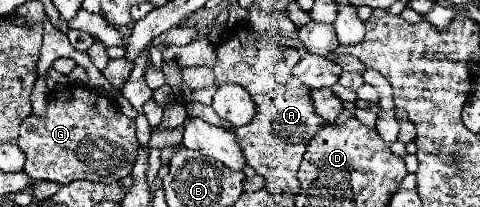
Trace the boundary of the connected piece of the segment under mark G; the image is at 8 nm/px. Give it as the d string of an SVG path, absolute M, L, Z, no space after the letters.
M75 84L63 86L59 92L53 92L47 102L47 116L39 118L31 114L21 126L17 144L27 156L25 174L31 180L49 180L61 186L73 180L91 180L91 182L111 184L129 176L139 150L139 142L135 136L135 120L123 116L117 110L117 106L111 102L113 100L97 94L95 90L89 90L85 86L75 86Z

